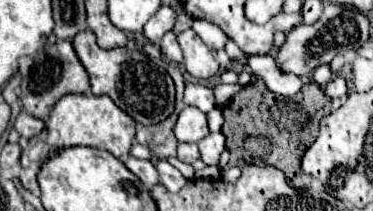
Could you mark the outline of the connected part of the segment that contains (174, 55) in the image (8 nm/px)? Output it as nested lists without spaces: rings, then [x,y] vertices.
[[[168,32],[162,42],[160,42],[160,48],[162,48],[162,54],[172,60],[172,62],[182,62],[182,50],[176,42],[176,34],[174,32]]]

